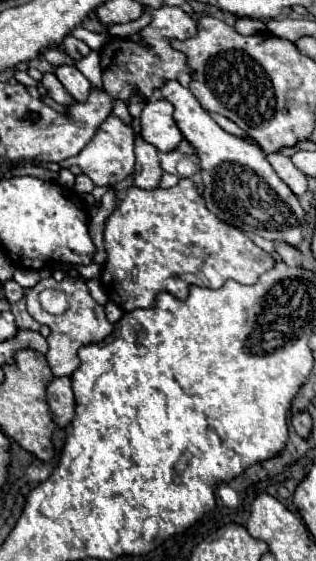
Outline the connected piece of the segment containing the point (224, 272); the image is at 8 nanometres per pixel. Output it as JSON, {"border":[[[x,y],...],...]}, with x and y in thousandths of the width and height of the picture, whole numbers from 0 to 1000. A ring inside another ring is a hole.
{"border":[[[570,317],[570,324],[544,335],[494,339],[443,339],[430,332],[405,335],[399,353],[367,367],[367,374],[335,392],[329,439],[342,460],[316,488],[316,506],[342,531],[392,556],[430,549],[481,549],[500,520],[538,520],[557,531],[582,535],[608,506],[646,513],[696,513],[722,496],[753,499],[766,506],[804,506],[829,485],[867,474],[861,453],[823,446],[759,410],[696,396],[652,371],[639,349],[620,342],[620,332],[601,317]]]}

